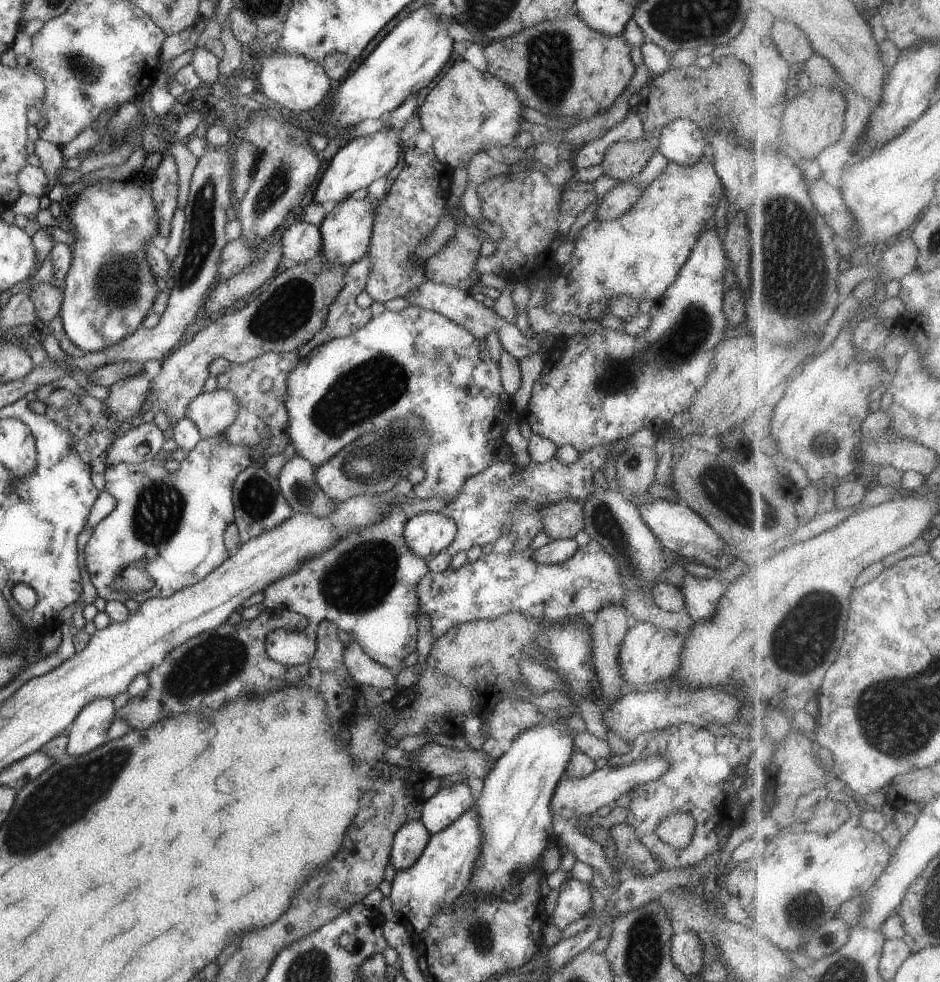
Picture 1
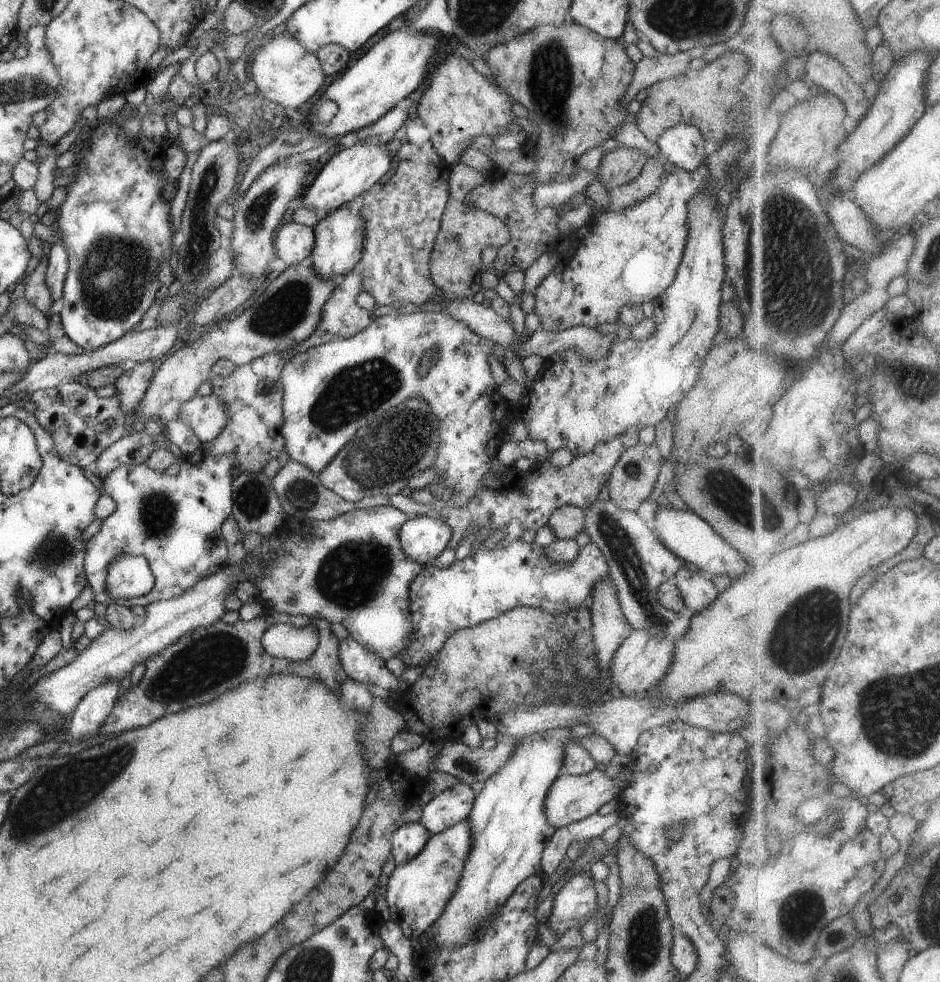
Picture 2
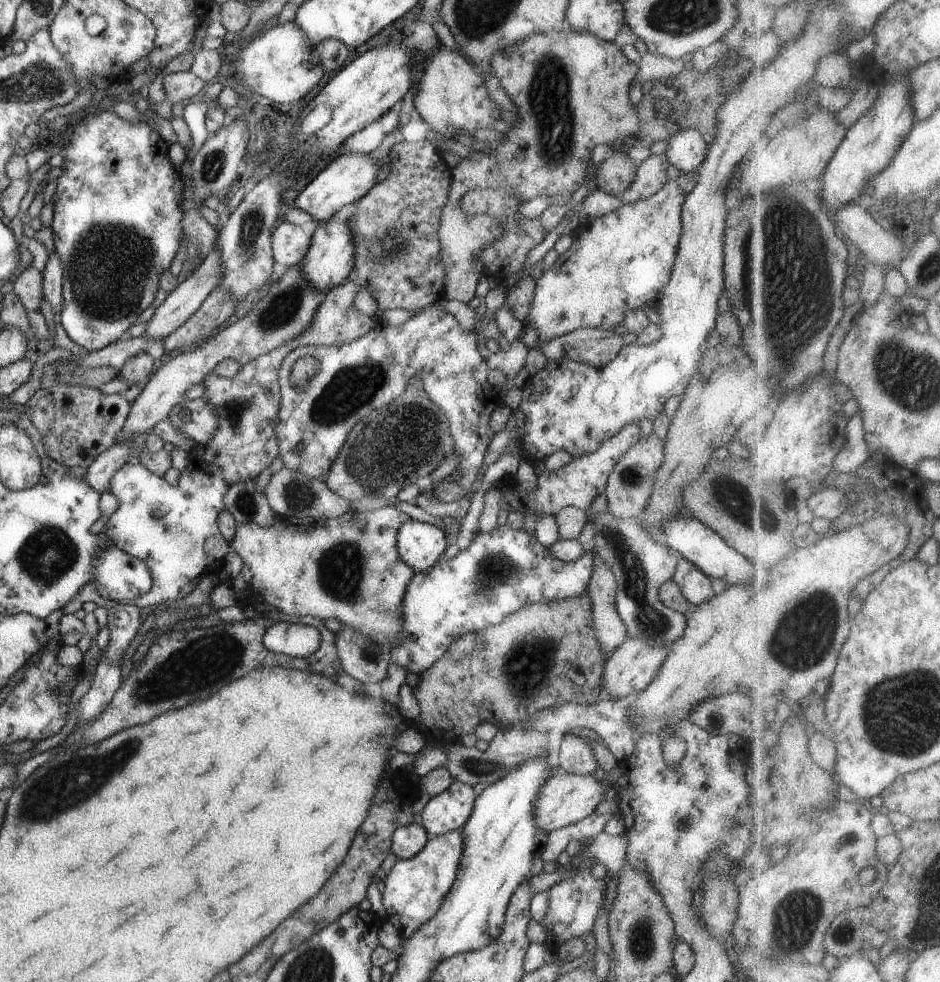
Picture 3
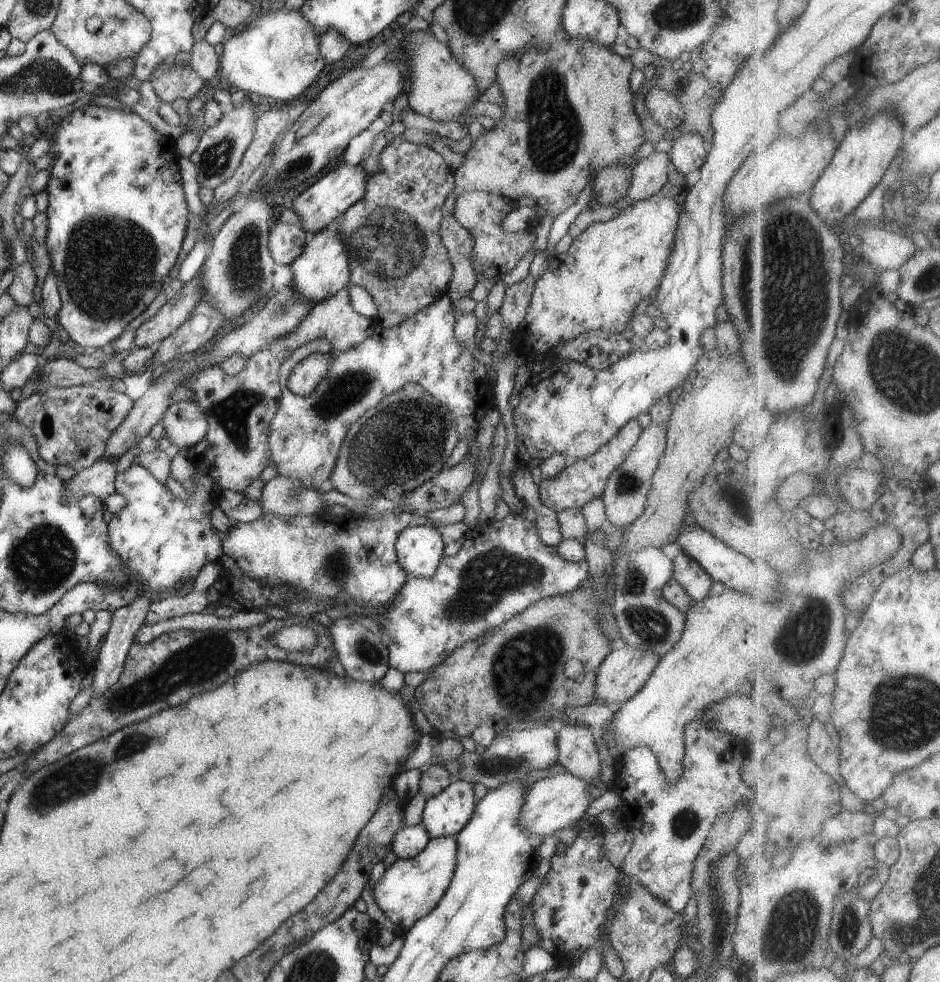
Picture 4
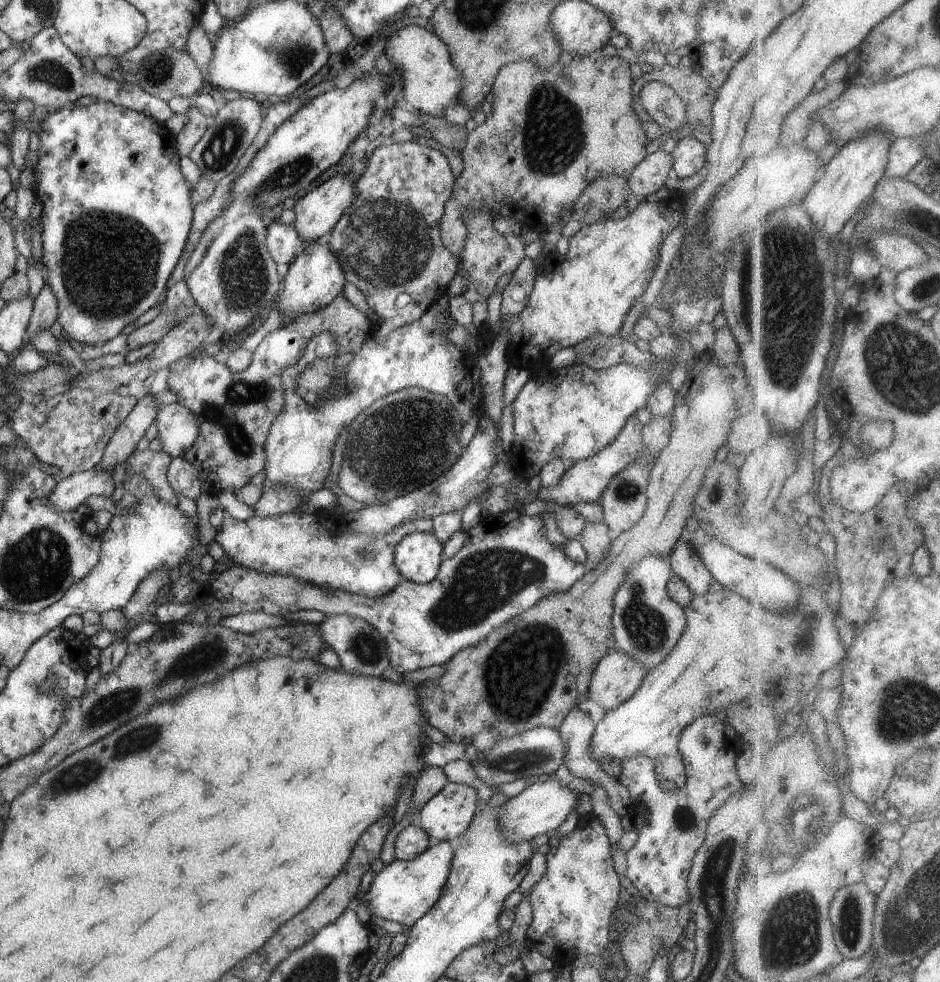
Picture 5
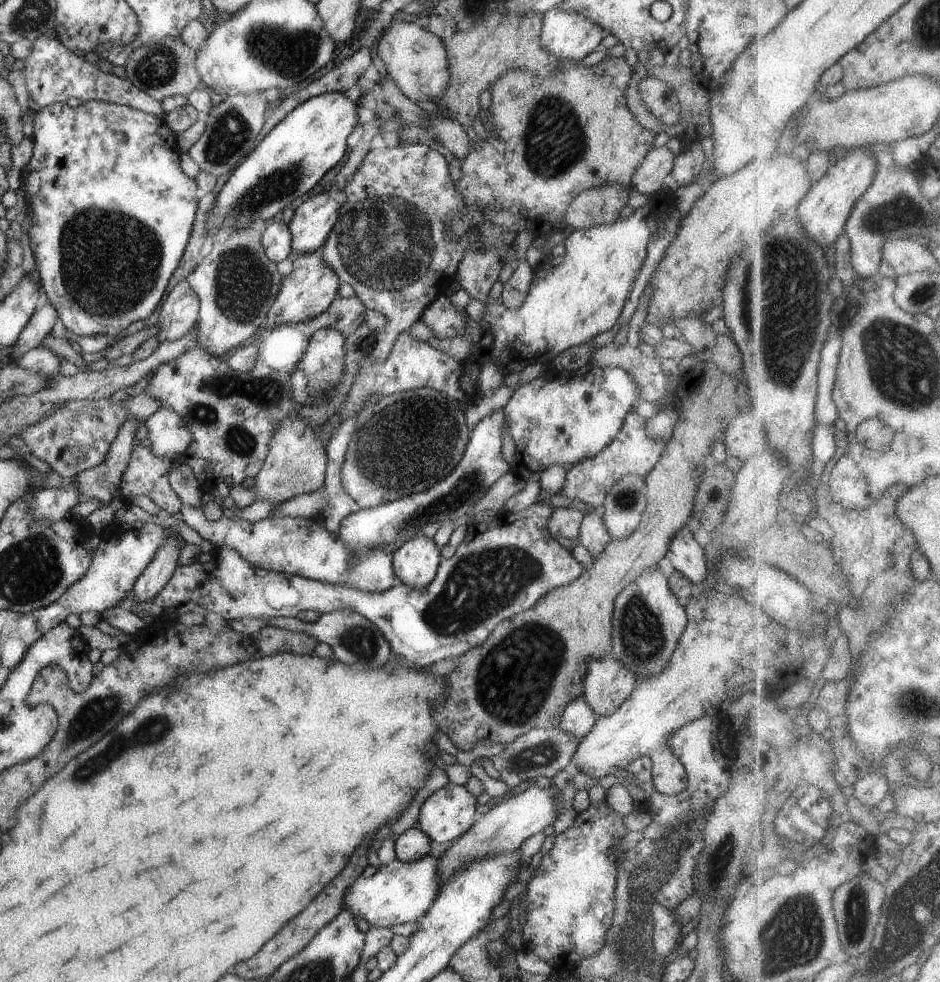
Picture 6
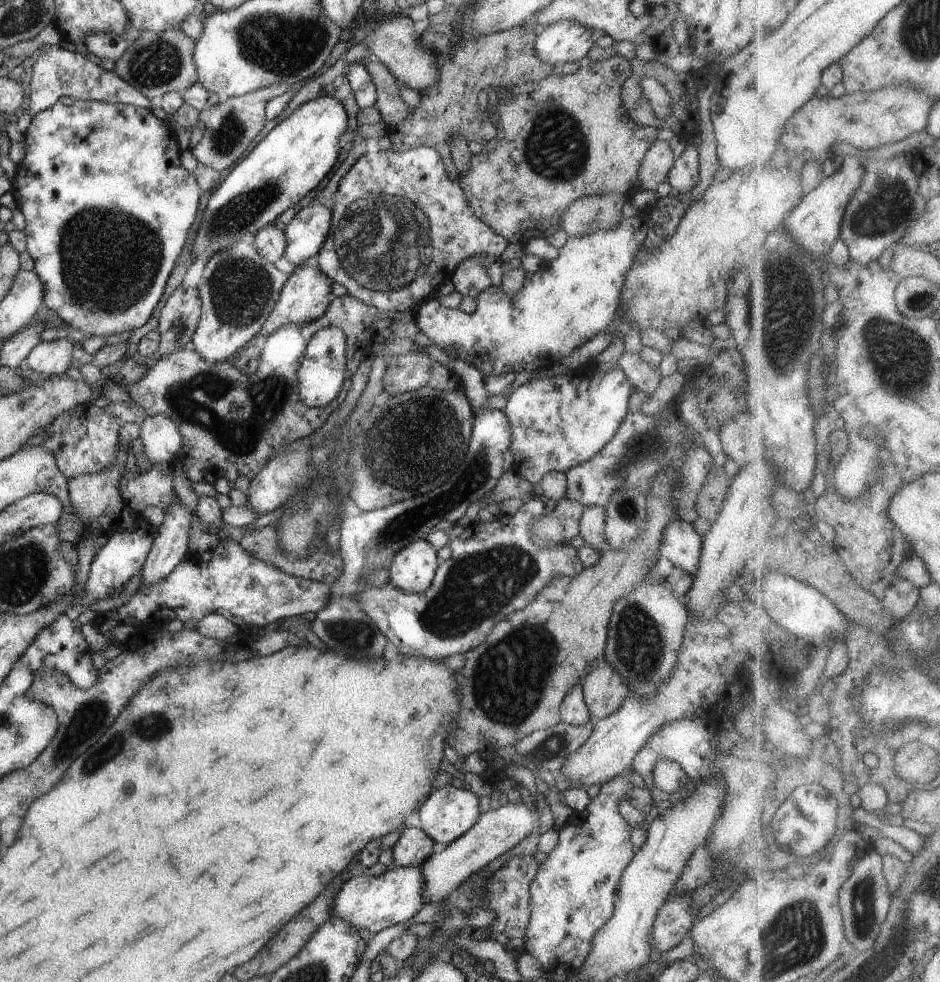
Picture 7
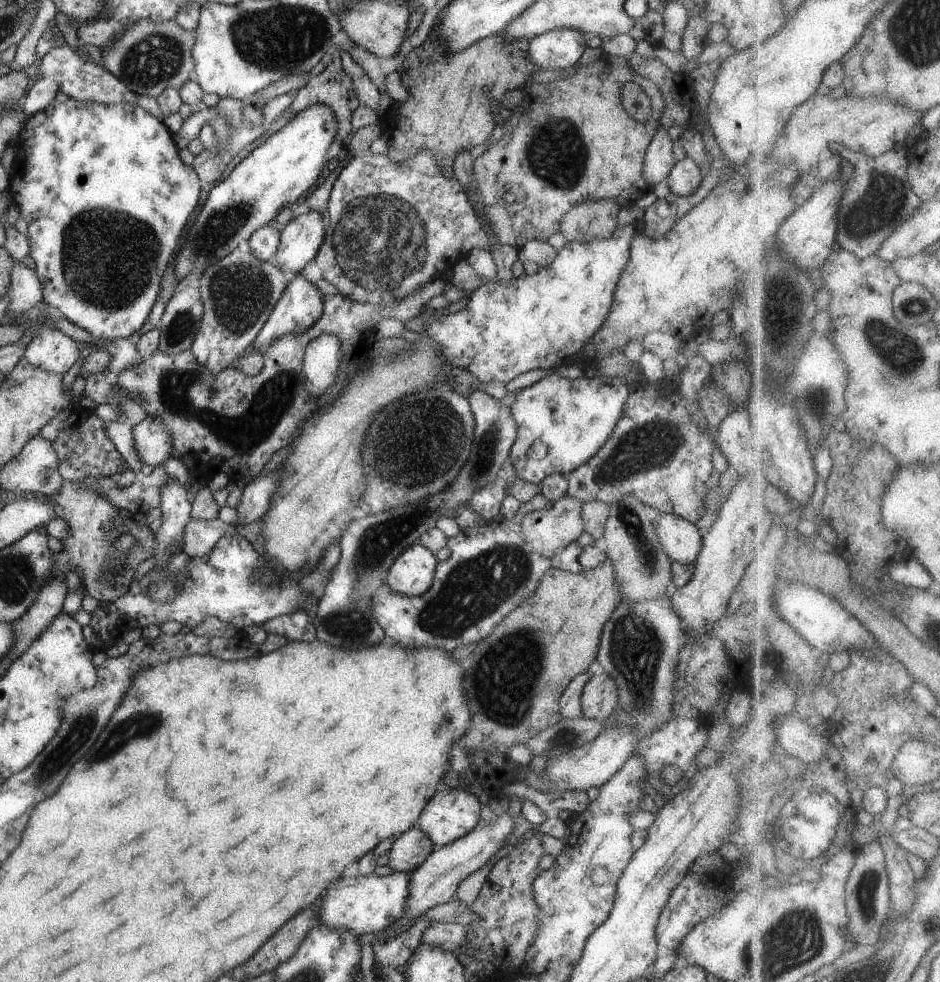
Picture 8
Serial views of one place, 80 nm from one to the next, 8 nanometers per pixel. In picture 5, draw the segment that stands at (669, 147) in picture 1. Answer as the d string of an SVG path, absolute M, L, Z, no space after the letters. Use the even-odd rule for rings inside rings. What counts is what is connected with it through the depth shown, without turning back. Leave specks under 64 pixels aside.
M692 135L678 142L671 154L674 158L673 170L679 178L690 178L702 170L707 161L706 145L706 141Z

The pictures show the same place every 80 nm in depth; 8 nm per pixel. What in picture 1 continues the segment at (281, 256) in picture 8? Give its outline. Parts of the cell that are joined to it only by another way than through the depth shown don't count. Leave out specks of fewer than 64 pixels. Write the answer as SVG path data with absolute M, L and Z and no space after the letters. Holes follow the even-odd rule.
M378 126L372 134L356 137L347 146L342 147L330 160L328 168L324 170L320 182L313 193L313 202L328 207L341 203L344 199L352 196L353 192L368 186L387 176L388 172L398 164L400 158L399 131Z

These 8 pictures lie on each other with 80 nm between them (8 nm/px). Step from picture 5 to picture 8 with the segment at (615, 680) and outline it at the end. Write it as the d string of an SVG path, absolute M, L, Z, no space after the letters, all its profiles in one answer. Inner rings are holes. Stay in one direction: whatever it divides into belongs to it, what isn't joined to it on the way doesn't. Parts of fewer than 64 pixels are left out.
M606 673L592 675L584 685L580 702L582 718L608 718L619 706L619 692L615 680Z

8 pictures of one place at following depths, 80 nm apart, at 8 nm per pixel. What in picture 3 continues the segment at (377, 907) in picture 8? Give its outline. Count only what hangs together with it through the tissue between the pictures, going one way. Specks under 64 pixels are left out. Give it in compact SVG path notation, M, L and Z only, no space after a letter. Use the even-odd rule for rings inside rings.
M461 829L431 837L416 856L397 859L397 863L386 875L386 880L380 884L382 904L387 912L384 920L401 931L404 940L438 912L446 893L456 880L462 849Z

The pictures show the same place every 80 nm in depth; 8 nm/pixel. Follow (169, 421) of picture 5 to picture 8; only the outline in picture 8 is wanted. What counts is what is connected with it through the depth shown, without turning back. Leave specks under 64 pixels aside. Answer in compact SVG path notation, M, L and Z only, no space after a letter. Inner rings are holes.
M146 417L132 429L134 448L142 464L157 467L170 458L174 440L161 420Z

